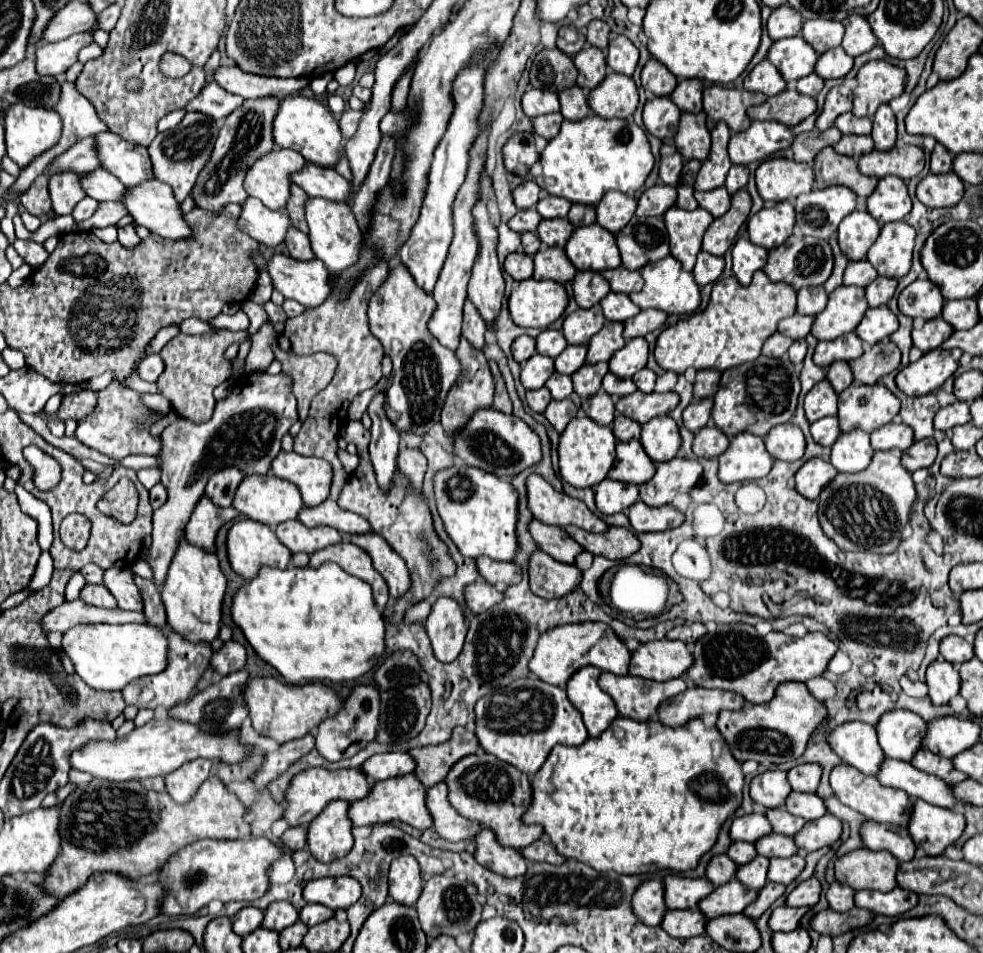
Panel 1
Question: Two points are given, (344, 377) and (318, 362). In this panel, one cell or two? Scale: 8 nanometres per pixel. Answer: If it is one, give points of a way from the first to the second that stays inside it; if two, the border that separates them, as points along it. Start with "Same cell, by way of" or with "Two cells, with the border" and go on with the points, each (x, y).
Two cells, with the border (293, 352), (295, 355), (300, 356), (323, 352), (330, 353), (337, 358), (338, 365), (333, 380), (325, 389), (317, 393)

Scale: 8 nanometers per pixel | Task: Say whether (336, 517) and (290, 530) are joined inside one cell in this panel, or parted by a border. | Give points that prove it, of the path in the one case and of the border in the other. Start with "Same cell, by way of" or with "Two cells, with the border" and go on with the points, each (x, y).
Two cells, with the border (298, 518), (303, 525), (310, 528), (327, 526), (337, 529), (344, 538)

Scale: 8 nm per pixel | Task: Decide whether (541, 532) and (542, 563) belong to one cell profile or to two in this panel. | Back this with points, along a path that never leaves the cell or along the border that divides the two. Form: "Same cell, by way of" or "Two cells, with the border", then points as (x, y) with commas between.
Two cells, with the border (540, 550), (551, 555), (553, 559), (561, 561), (561, 563), (575, 565)

